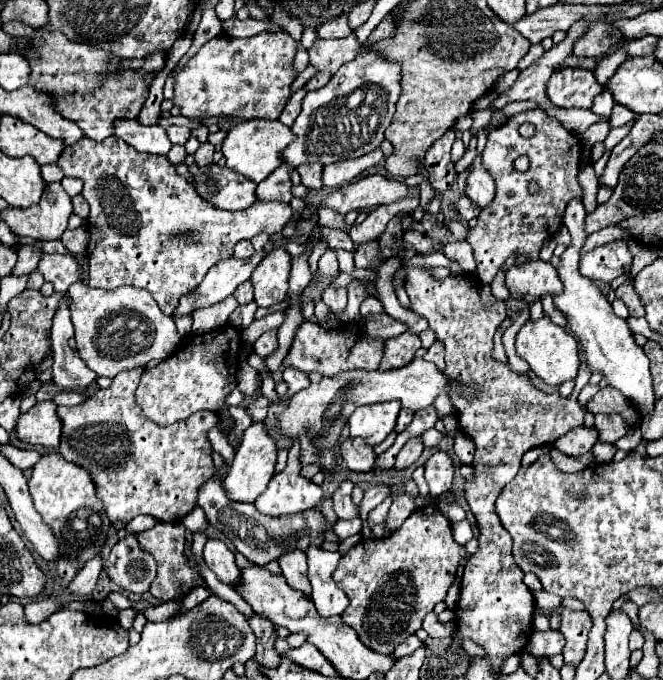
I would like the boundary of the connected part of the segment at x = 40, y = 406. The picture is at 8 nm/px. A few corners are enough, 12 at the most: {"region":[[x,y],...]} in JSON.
{"region":[[54,401],[18,417],[18,437],[58,449],[62,421]]}

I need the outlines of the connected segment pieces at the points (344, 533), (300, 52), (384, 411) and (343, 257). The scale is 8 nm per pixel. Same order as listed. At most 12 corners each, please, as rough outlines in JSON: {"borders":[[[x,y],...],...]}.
{"borders":[[[336,521],[334,533],[338,543],[360,533],[362,521]],[[296,41],[294,75],[308,67],[308,53],[300,41]],[[400,401],[358,407],[350,435],[378,445],[394,431]],[[332,249],[338,257],[340,271],[355,269],[354,252]]]}

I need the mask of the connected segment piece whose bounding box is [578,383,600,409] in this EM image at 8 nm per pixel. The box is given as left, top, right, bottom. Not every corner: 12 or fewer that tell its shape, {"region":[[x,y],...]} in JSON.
{"region":[[586,384],[578,402],[586,409],[586,403],[600,390],[598,384]]}

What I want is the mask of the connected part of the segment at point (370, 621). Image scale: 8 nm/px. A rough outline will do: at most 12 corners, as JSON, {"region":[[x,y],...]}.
{"region":[[434,505],[362,539],[332,579],[360,641],[392,655],[466,549]]}

